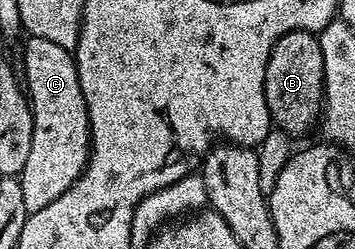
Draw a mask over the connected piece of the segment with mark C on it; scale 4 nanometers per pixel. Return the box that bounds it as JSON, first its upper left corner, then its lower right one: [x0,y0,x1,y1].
[18,36,89,213]

